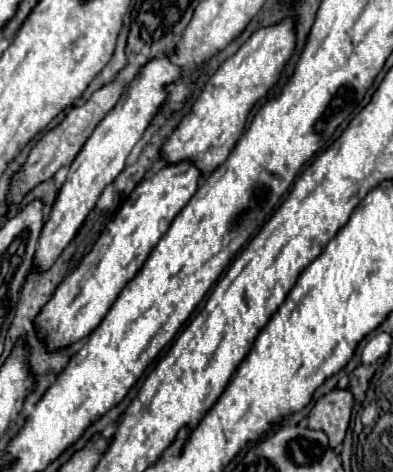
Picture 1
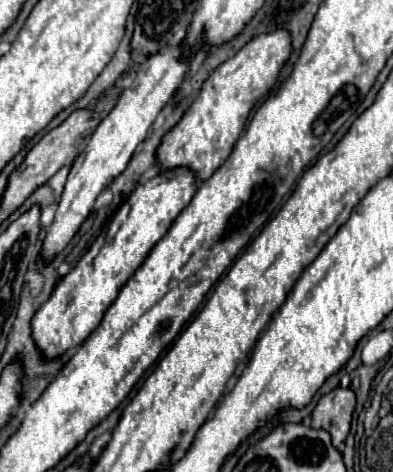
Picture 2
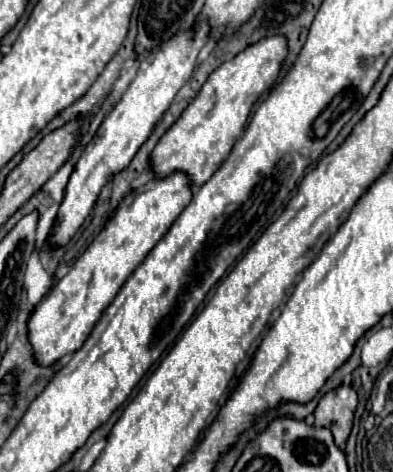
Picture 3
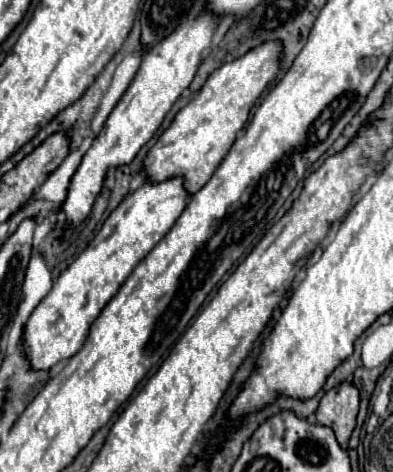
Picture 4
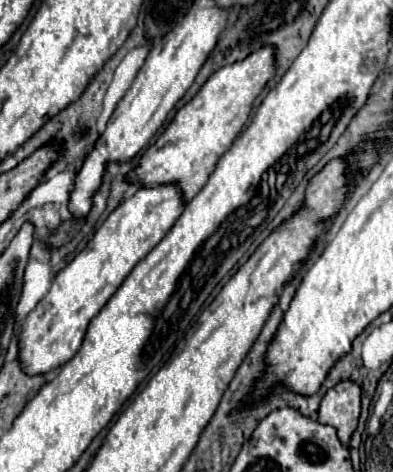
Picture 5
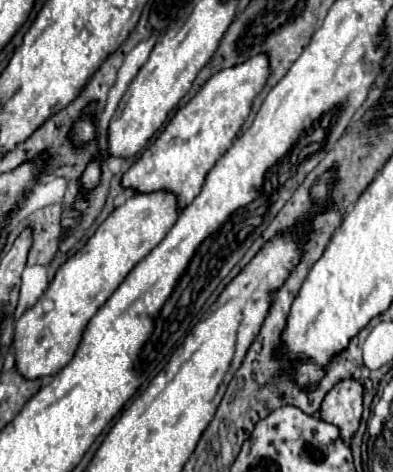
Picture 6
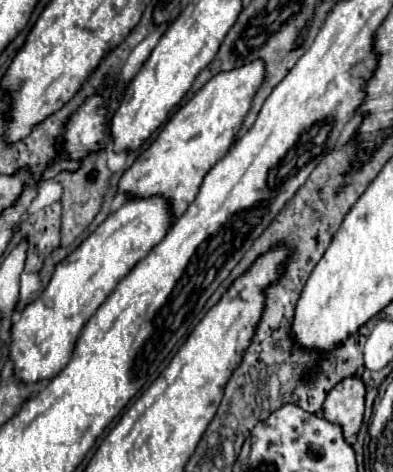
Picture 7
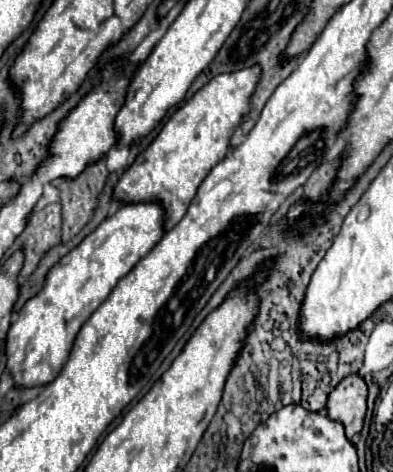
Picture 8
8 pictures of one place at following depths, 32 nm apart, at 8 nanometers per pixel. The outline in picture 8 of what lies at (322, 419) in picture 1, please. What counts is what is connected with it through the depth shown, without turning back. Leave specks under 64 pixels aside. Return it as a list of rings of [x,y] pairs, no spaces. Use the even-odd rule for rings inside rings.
[[[360,374],[346,376],[328,396],[328,416],[338,420],[346,428],[346,436],[352,440],[360,434],[366,418],[366,398],[368,384]]]

